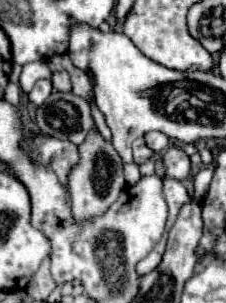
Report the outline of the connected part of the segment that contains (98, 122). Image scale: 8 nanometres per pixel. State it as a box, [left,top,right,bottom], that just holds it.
[90,91,112,141]

